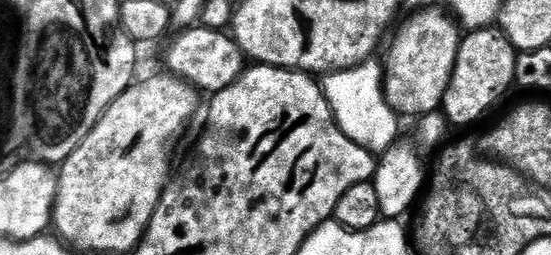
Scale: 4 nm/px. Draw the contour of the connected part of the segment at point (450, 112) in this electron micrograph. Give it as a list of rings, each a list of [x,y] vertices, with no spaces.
[[[498,28],[471,30],[459,41],[454,71],[440,107],[451,127],[480,121],[505,96],[506,89],[515,85],[518,55],[519,51]]]

